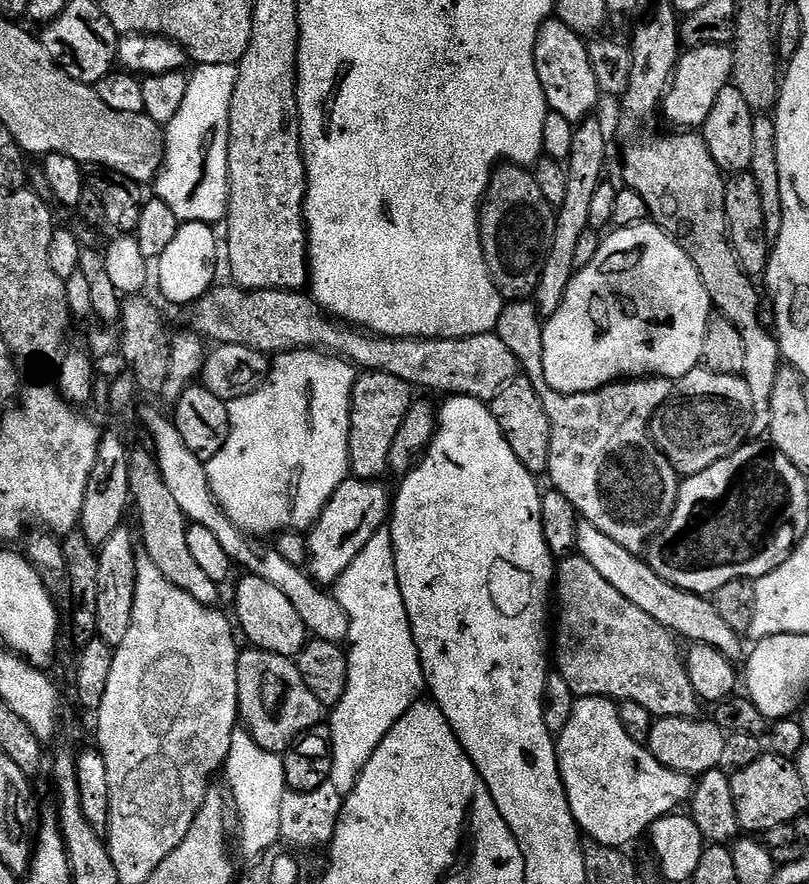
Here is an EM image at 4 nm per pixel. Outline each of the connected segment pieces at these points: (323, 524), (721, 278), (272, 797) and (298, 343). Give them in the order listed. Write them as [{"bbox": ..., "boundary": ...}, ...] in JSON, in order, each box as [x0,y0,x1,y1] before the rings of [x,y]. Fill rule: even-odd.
[{"bbox":[307,478,393,585],"boundary":[[[349,478],[342,481],[336,493],[328,499],[328,505],[307,533],[310,575],[317,585],[335,585],[354,558],[371,545],[374,534],[389,523],[393,497],[384,486],[374,480]]]},{"bbox":[624,130,782,413],"boundary":[[[680,130],[677,136],[640,136],[628,144],[624,152],[624,180],[629,189],[642,196],[648,206],[651,223],[663,228],[676,245],[694,262],[702,282],[706,286],[706,294],[710,294],[713,309],[725,316],[742,334],[742,342],[746,342],[746,366],[742,373],[746,386],[750,386],[750,398],[754,398],[757,413],[767,413],[770,396],[774,394],[774,382],[782,367],[779,339],[771,331],[763,328],[758,320],[759,306],[762,296],[756,293],[753,277],[747,276],[742,270],[740,260],[732,248],[728,238],[728,219],[726,218],[726,183],[725,173],[714,162],[710,150],[706,146],[703,135],[692,130]]]},{"bbox":[222,726,286,857],"boundary":[[[238,726],[230,738],[230,754],[222,769],[228,775],[227,791],[231,803],[240,811],[240,848],[248,856],[263,857],[281,843],[282,804],[286,793],[284,762],[277,753],[262,750],[252,733]]]},{"bbox":[190,287,521,402],"boundary":[[[213,287],[211,292],[207,292],[190,308],[191,331],[205,341],[213,340],[211,343],[216,346],[246,346],[265,354],[315,350],[339,356],[360,370],[394,374],[394,378],[402,378],[402,382],[414,390],[425,388],[428,392],[448,392],[444,394],[469,396],[485,402],[498,398],[506,386],[518,379],[521,371],[518,358],[514,358],[513,351],[495,332],[441,340],[394,340],[351,324],[337,322],[325,313],[311,295],[300,290],[220,287]]]}]

